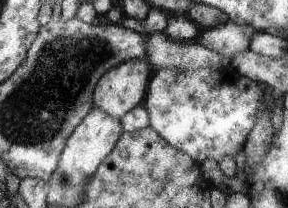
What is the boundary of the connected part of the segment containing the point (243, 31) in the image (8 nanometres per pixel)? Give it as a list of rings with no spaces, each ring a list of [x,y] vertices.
[[[228,20],[224,25],[202,30],[202,35],[197,42],[204,44],[209,50],[230,57],[231,60],[240,51],[249,49],[250,37],[256,31],[257,29],[253,27],[236,25]]]

